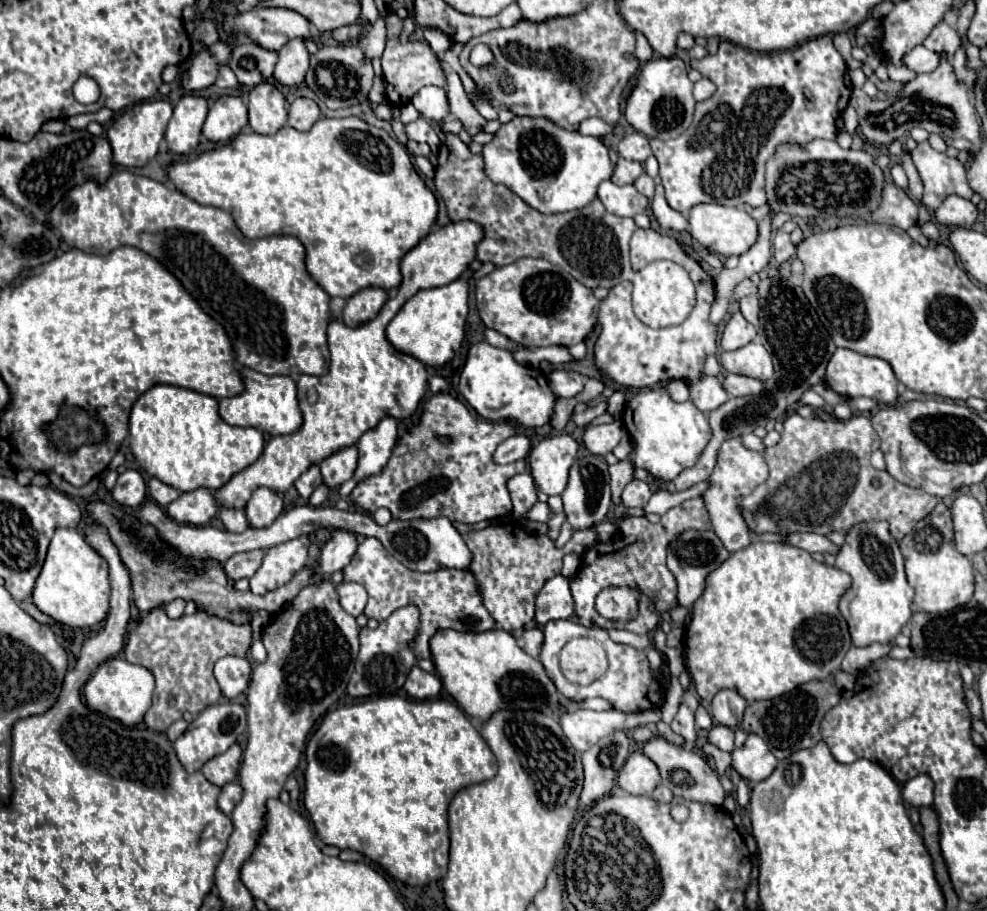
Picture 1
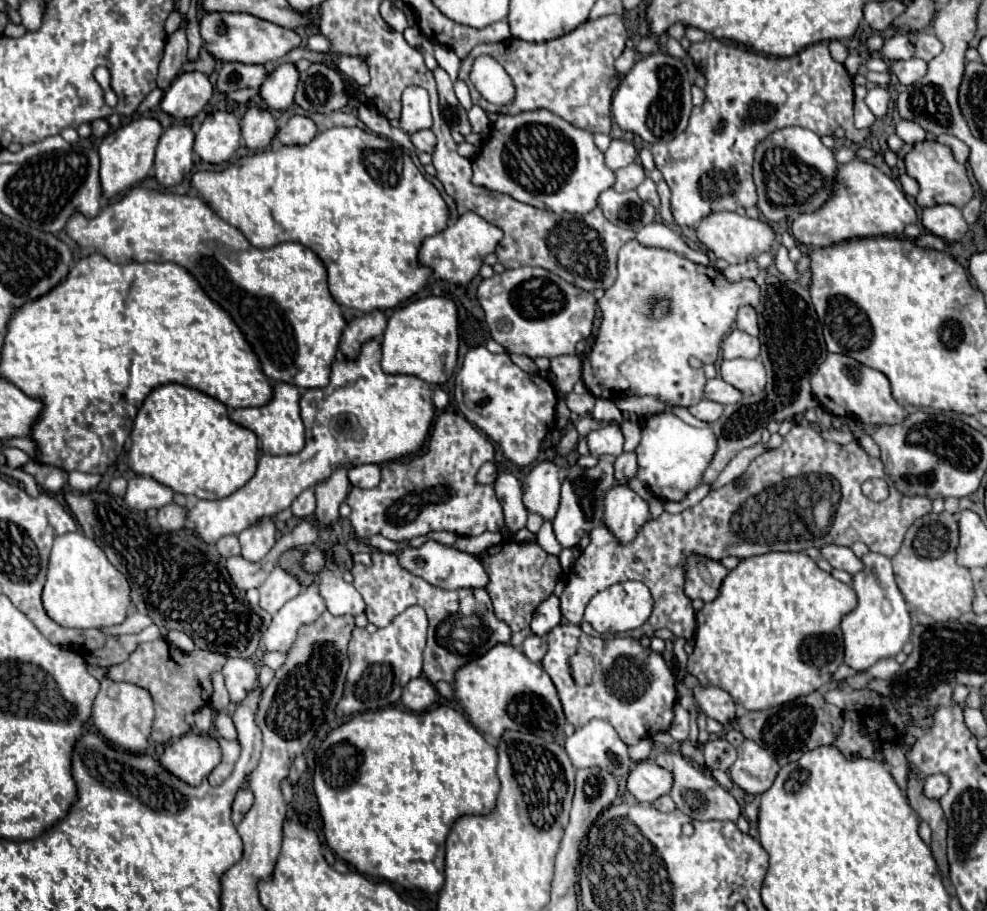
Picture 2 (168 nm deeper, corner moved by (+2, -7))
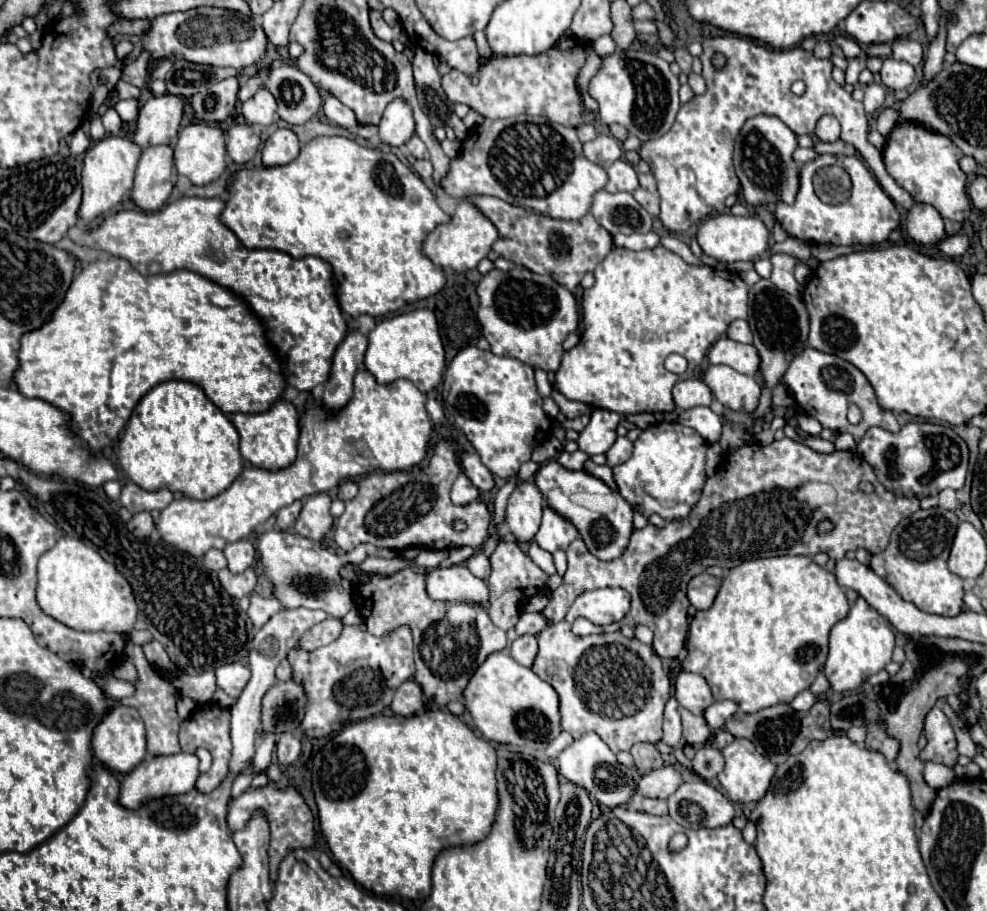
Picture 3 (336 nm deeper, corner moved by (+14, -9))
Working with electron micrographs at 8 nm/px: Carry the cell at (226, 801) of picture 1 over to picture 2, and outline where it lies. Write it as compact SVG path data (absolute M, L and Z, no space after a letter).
M240 788L238 794L236 794L236 798L234 798L234 802L232 802L232 822L234 824L240 824L242 816L250 810L252 802L254 802L252 792L248 788Z

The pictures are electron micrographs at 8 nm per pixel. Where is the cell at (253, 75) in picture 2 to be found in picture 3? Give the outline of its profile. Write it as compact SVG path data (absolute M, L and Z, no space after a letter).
M226 78L210 86L204 94L194 94L190 98L190 106L194 110L196 120L204 124L224 122L236 106L236 94L238 94L238 78Z

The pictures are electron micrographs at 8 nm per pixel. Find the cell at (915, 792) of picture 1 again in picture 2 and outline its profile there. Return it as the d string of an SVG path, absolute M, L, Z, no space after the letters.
M932 774L924 780L924 788L928 798L942 798L948 790L948 778L944 774Z

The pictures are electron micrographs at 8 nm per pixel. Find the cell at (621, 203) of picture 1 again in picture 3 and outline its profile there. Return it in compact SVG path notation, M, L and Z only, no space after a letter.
M600 190L594 196L590 212L612 236L618 232L646 234L652 230L652 216L628 192L610 194Z

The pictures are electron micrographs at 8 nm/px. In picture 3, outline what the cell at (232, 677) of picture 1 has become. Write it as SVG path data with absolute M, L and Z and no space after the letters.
M234 662L234 664L224 664L222 668L216 670L218 678L218 688L222 688L230 698L238 698L238 692L246 686L246 680L250 680L250 668Z

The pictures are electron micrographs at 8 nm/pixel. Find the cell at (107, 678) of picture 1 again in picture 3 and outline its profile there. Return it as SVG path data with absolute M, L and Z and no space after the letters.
M122 704L112 708L94 730L92 750L94 750L94 756L112 772L116 774L132 772L132 768L136 768L146 756L146 736L144 736L144 724L140 714L134 708L128 708Z

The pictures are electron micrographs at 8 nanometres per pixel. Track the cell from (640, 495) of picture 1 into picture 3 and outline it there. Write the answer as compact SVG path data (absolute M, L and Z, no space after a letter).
M550 460L538 468L538 472L534 474L534 484L538 484L538 490L542 492L544 506L554 508L554 512L558 512L564 520L570 520L570 524L578 528L578 534L584 540L586 548L598 560L614 560L624 552L634 530L632 508L616 490L612 490L590 472L566 470L556 460Z

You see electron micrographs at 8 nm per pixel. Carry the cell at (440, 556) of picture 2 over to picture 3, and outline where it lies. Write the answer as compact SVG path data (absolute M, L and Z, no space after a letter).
M464 566L430 570L426 574L426 590L428 596L438 602L466 602L486 608L490 600L486 582Z

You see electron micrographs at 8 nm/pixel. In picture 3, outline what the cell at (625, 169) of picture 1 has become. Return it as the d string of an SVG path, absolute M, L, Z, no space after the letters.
M616 160L610 168L608 168L608 184L606 190L608 192L634 192L640 184L638 184L638 174L632 168L630 162L626 160Z

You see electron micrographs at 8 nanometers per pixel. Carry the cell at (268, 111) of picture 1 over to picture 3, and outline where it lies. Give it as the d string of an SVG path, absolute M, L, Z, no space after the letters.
M236 124L226 134L226 150L232 162L246 164L254 158L260 146L260 136L248 124Z

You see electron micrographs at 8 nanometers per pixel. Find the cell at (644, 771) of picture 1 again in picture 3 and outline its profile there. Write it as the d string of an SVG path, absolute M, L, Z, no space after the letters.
M664 766L660 770L646 772L640 776L636 792L640 792L646 798L662 798L666 800L678 790L678 784L682 784L682 774L674 766Z

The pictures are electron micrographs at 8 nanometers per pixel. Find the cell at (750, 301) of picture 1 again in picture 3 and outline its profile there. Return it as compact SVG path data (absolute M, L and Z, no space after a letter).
M734 320L730 324L726 336L736 342L742 342L742 344L752 344L752 332L750 332L750 326L746 320Z

